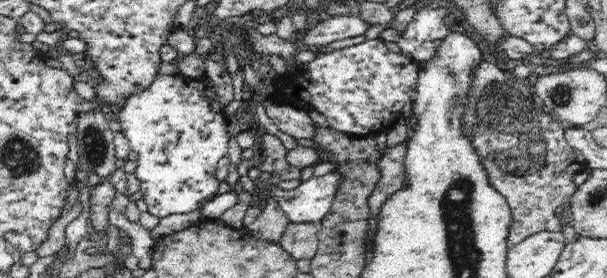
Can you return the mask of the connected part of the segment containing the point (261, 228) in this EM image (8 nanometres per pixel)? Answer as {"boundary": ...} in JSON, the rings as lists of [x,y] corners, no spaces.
{"boundary":[[[273,196],[267,200],[267,205],[261,208],[262,214],[244,229],[259,240],[269,242],[277,242],[283,233],[286,226],[289,226],[290,221],[279,207],[279,203],[273,199]]]}

